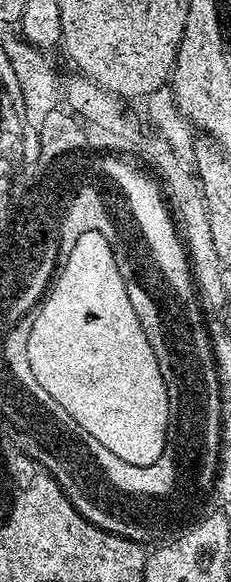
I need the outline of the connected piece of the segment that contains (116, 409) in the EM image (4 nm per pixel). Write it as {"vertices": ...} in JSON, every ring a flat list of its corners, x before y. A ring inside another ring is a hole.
{"vertices":[[84,233,71,247,67,249,54,279,43,297,42,303,35,309,33,329,30,330,29,338,29,360,30,368,34,372,34,378,38,380,39,385,46,390,66,410,66,414,73,419,74,423,81,428,89,440,96,441,101,449,109,457,121,460,122,462,133,464,134,466,148,467,151,463,156,463,160,455,163,454,164,444,168,440,168,408,166,384,162,380,162,373,158,366,158,360,154,356,154,350,150,348,148,335,142,330,142,322,138,320,138,314,130,306,130,297,126,295,126,286,124,285,125,273,120,273,120,264,116,261,116,252,114,244,107,241,100,234]]}

